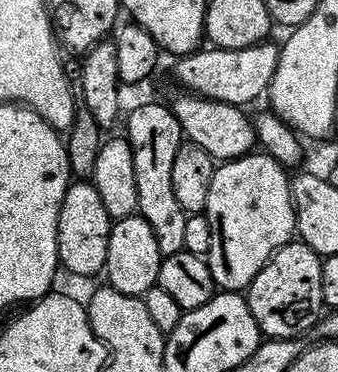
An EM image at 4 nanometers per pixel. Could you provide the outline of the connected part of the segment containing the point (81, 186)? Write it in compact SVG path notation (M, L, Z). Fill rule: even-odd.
M86 179L77 180L68 183L57 218L59 263L62 271L72 272L75 276L95 276L98 272L100 275L107 267L109 234L113 221L109 210L105 210L101 194L97 194L94 184Z

